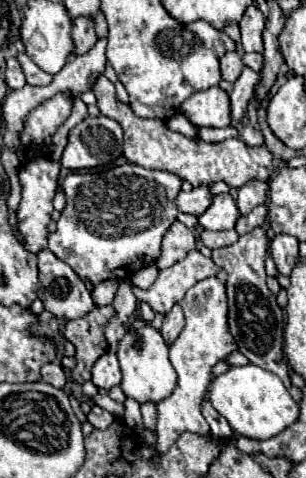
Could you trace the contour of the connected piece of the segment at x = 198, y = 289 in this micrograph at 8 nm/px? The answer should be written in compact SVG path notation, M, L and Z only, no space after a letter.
M215 276L205 278L205 280L197 282L193 288L189 288L185 298L181 300L181 306L183 306L187 322L185 322L185 328L181 330L179 338L169 346L169 360L171 360L175 372L179 374L179 382L177 382L175 392L169 398L165 398L163 402L157 404L157 414L159 416L157 416L155 434L157 434L157 452L159 454L165 454L183 432L193 432L193 434L199 434L199 436L209 436L209 424L205 422L205 418L201 414L201 404L205 400L207 386L213 380L211 368L219 360L225 360L231 352L237 350L237 344L235 344L235 340L233 340L231 332L229 332L229 324L227 324L227 294L225 294L225 286Z

